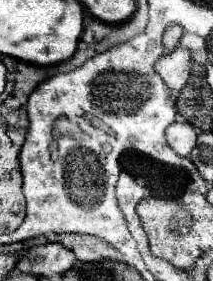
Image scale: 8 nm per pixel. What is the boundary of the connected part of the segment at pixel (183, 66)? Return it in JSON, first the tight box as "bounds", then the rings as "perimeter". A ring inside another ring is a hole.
{"bounds":[154,47,190,99],"perimeter":[[[176,47],[172,55],[164,55],[158,59],[154,71],[168,85],[172,99],[176,99],[190,77],[190,53],[184,47]]]}

